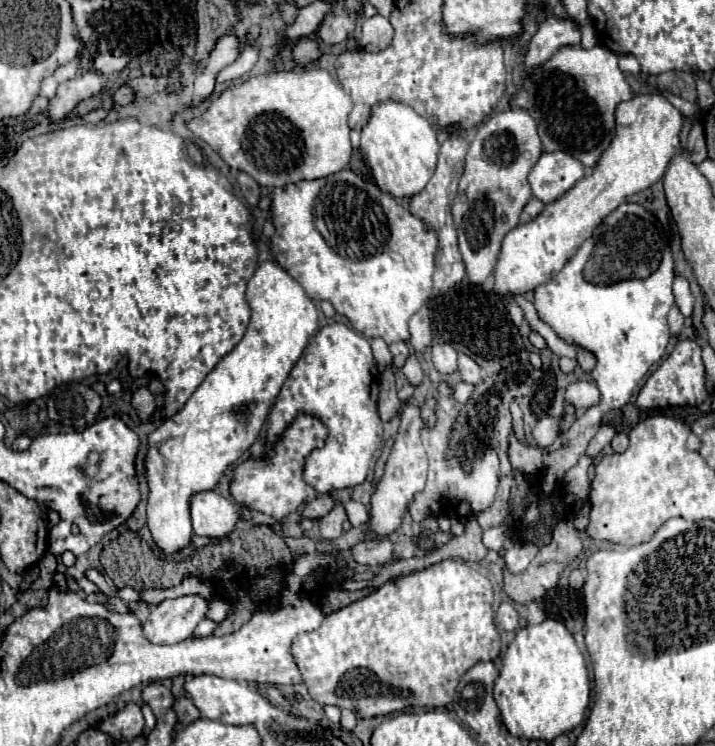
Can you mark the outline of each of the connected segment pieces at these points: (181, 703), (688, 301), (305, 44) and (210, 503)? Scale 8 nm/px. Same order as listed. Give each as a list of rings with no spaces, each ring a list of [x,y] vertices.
[[[178,697],[174,701],[174,711],[176,711],[176,717],[182,725],[188,725],[200,717],[200,711],[194,707],[194,703],[188,697]]]
[[[676,277],[674,279],[674,297],[676,297],[676,305],[680,307],[684,317],[690,317],[694,309],[694,299],[692,299],[688,281],[684,277]]]
[[[300,41],[296,47],[294,47],[294,59],[298,63],[308,63],[312,59],[318,59],[320,57],[320,49],[318,49],[318,43],[316,41]]]
[[[200,491],[192,495],[190,517],[194,533],[210,539],[220,539],[228,535],[240,519],[236,503],[214,491]]]

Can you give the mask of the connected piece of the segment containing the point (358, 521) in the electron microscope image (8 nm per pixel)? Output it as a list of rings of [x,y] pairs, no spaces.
[[[348,501],[348,503],[344,503],[344,507],[346,507],[346,515],[348,515],[348,521],[352,523],[352,527],[360,527],[362,523],[368,521],[368,511],[362,503]]]

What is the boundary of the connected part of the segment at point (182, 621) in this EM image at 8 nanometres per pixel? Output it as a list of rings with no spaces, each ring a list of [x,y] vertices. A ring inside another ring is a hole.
[[[198,595],[166,599],[150,611],[144,623],[144,635],[150,643],[158,645],[180,643],[192,635],[206,607],[208,603]]]

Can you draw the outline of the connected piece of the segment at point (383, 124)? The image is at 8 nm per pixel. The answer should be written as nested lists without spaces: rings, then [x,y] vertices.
[[[378,101],[370,109],[370,119],[362,129],[360,149],[366,157],[368,167],[372,169],[376,185],[394,197],[412,197],[420,193],[430,181],[436,159],[438,159],[438,141],[432,125],[420,117],[410,105],[400,101]]]

